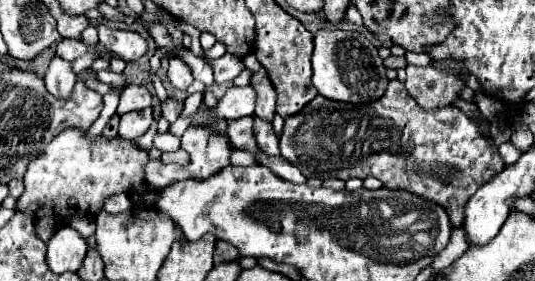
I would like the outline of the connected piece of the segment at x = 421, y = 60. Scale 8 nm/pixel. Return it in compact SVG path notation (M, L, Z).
M406 52L405 59L407 65L416 65L419 67L427 66L432 61L432 59L427 54L417 54L413 52Z

